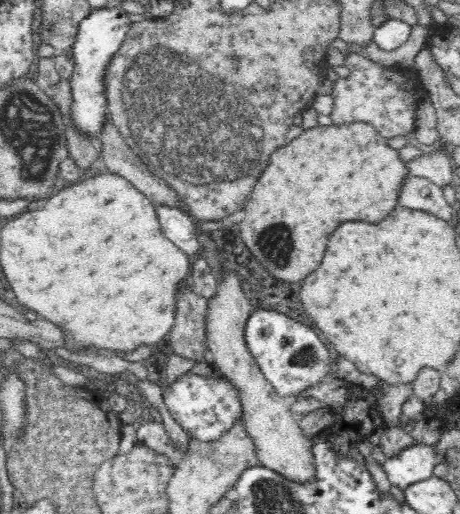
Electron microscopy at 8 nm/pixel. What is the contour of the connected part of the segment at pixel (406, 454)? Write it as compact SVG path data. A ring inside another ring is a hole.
M414 441L388 457L382 466L392 485L402 490L416 481L431 477L438 463L444 463L444 458L435 444Z

